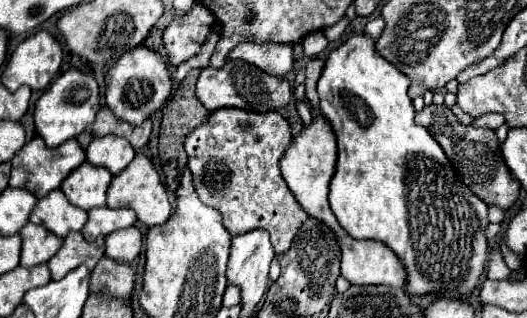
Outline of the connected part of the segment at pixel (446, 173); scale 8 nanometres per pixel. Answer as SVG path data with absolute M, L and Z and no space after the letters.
M353 35L331 51L317 83L321 113L337 139L337 167L331 179L329 203L339 225L353 239L373 239L391 247L407 269L407 293L435 293L445 299L465 299L481 275L489 245L485 237L487 205L455 175L443 149L425 127L413 123L415 109L407 95L409 79L375 53L369 35Z

